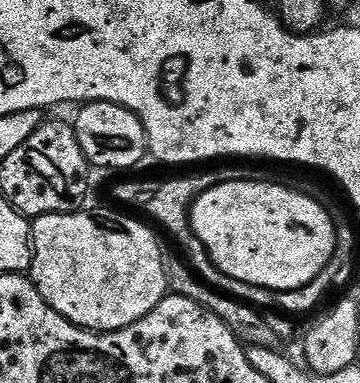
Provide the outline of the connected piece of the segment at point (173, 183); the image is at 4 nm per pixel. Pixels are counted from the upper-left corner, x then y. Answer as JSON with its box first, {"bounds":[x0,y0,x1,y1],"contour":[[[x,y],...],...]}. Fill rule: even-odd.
{"bounds":[116,174,240,290],"contour":[[[186,174],[183,178],[154,178],[151,182],[122,182],[119,184],[116,194],[123,198],[130,206],[139,206],[147,219],[155,218],[172,237],[178,241],[181,257],[185,259],[191,270],[202,279],[208,286],[213,286],[215,290],[224,289],[224,284],[240,284],[240,280],[232,280],[232,276],[219,274],[216,264],[210,261],[208,252],[204,244],[195,236],[194,230],[190,226],[190,207],[194,201],[208,188],[217,186],[220,181],[219,175],[214,174]]]}

